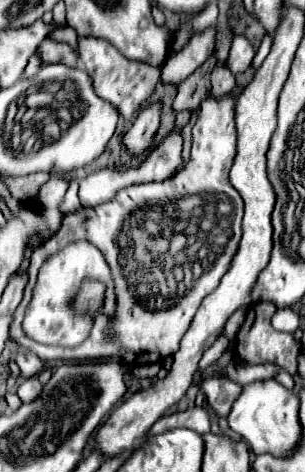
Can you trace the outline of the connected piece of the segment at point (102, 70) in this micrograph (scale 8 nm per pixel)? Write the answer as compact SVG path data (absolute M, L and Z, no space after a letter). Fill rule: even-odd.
M79 36L79 46L77 46L79 58L87 70L87 74L93 80L93 88L97 96L113 102L121 116L125 120L133 120L135 114L141 110L141 106L147 102L147 98L153 94L155 84L159 82L161 68L153 68L145 62L133 62L121 56L121 52L107 40L93 38L93 36Z

